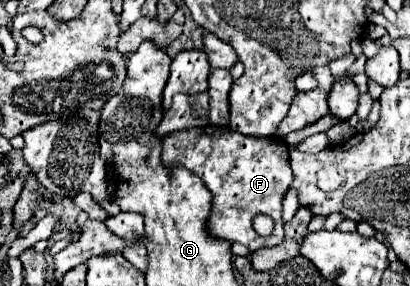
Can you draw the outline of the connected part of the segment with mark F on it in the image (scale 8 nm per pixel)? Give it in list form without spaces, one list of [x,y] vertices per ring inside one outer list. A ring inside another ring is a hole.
[[[216,125],[182,129],[162,137],[162,165],[170,169],[186,167],[206,183],[212,193],[212,219],[208,221],[210,235],[230,243],[238,241],[246,245],[250,253],[252,249],[274,247],[284,239],[282,201],[294,179],[284,139],[246,137],[228,127]],[[258,213],[270,213],[276,219],[276,231],[268,239],[260,237],[252,227],[252,217]],[[218,215],[222,215],[222,223],[216,223],[220,221]]]

